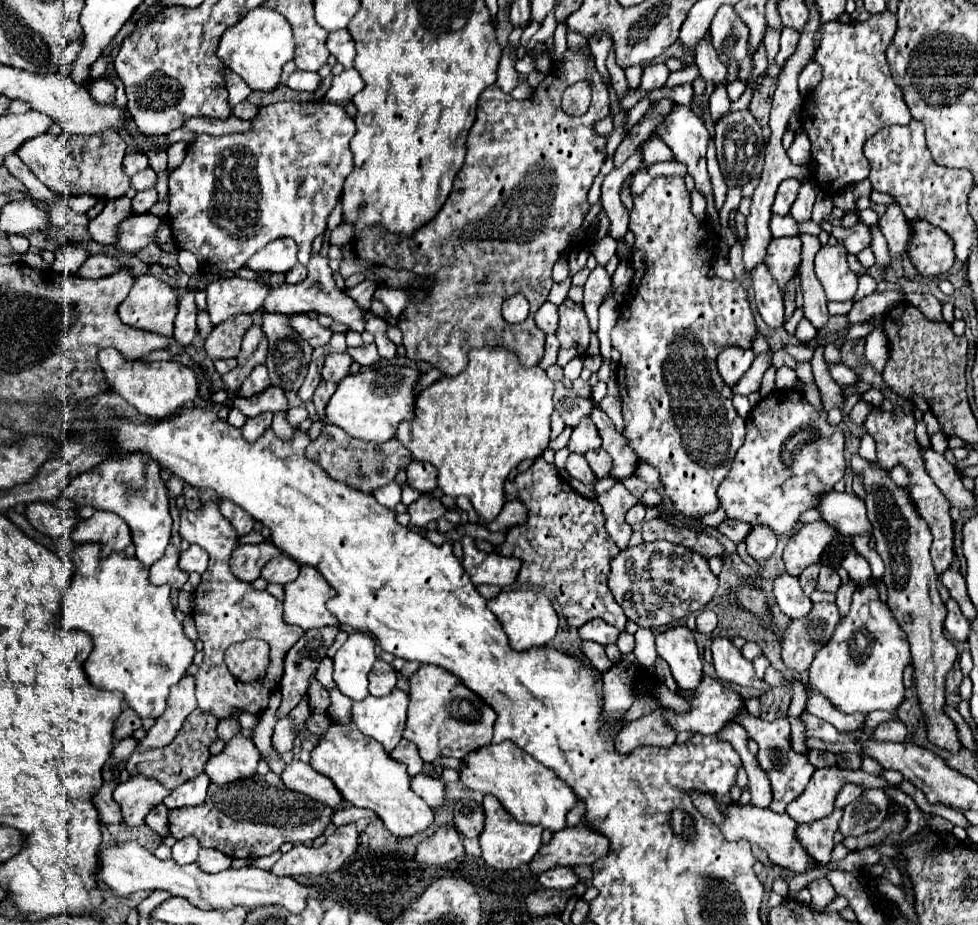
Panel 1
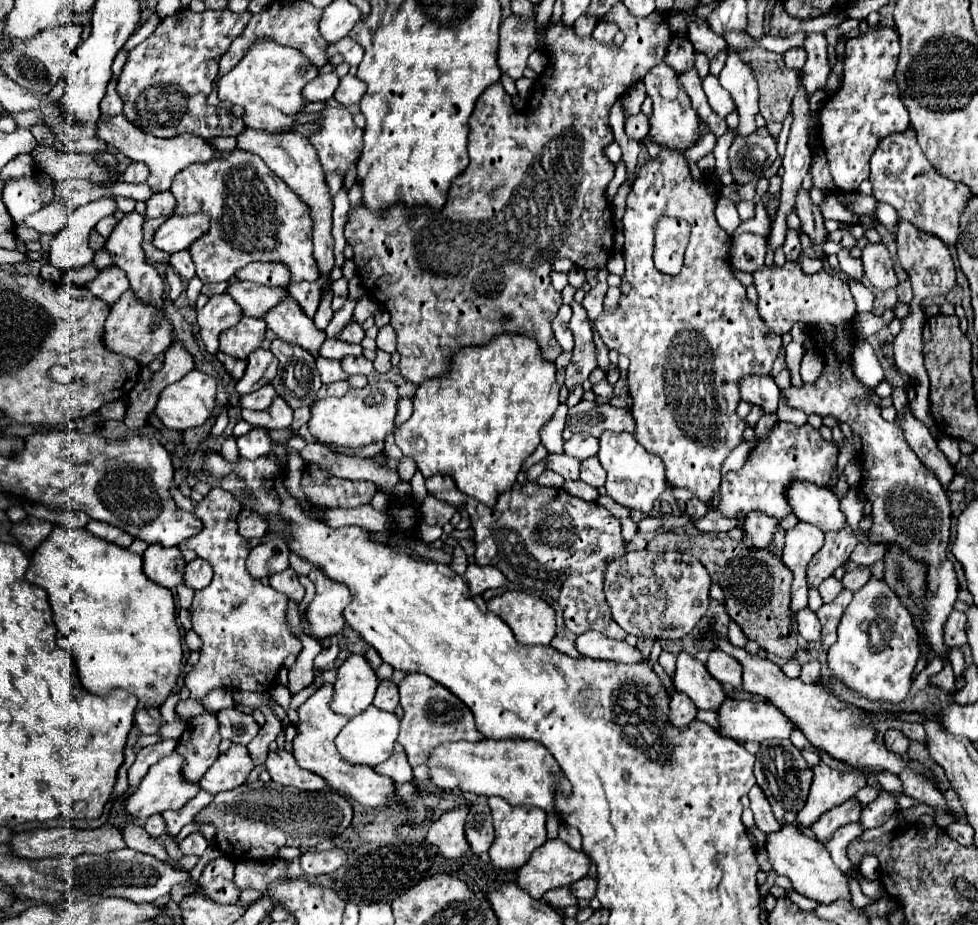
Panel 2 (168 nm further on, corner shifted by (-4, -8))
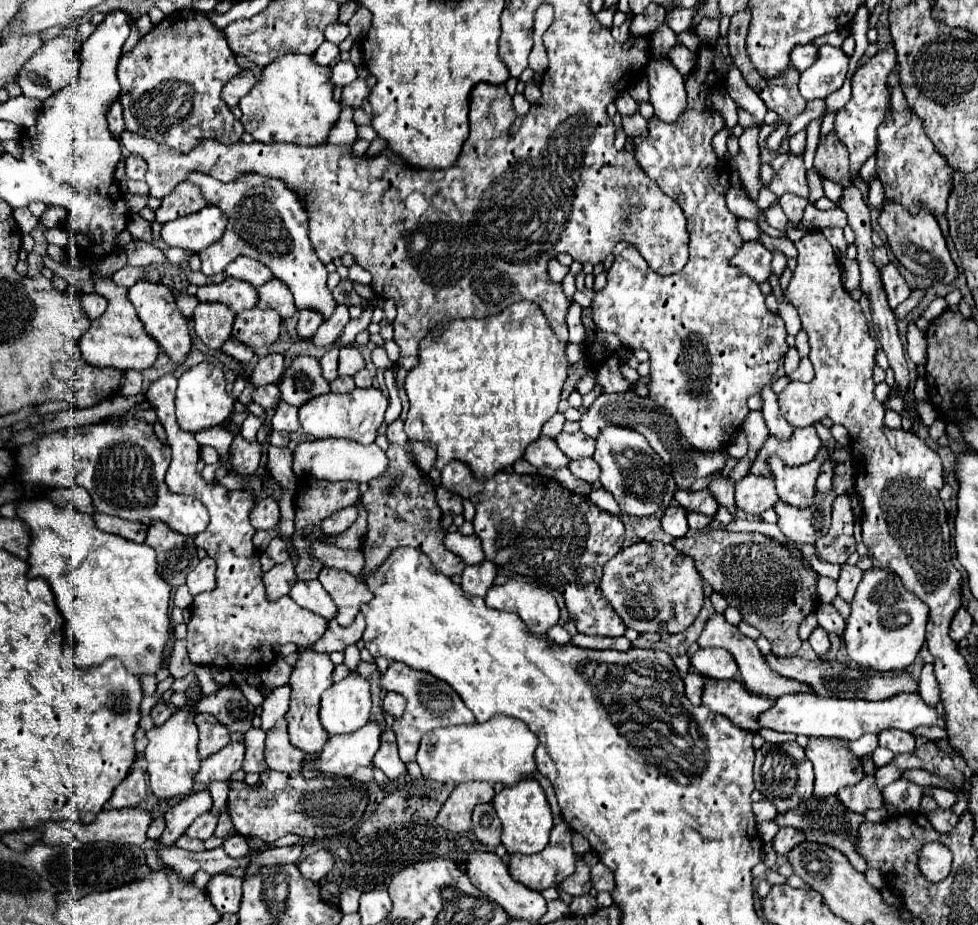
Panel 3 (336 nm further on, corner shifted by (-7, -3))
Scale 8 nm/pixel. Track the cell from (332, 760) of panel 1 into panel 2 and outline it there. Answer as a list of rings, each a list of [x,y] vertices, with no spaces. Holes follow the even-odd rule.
[[[324,684],[318,692],[314,692],[300,708],[298,708],[298,724],[300,724],[300,734],[294,738],[294,758],[298,762],[300,768],[316,772],[318,776],[322,776],[338,794],[342,794],[346,800],[354,800],[358,802],[364,810],[372,810],[372,808],[388,808],[394,814],[398,812],[412,812],[410,808],[404,806],[402,798],[396,794],[396,784],[394,780],[390,780],[388,776],[380,776],[376,774],[376,770],[372,766],[364,766],[364,764],[350,764],[348,760],[344,760],[344,756],[338,752],[334,738],[338,736],[338,732],[350,722],[350,718],[336,714],[330,708],[330,702],[334,698],[334,686],[332,684]]]

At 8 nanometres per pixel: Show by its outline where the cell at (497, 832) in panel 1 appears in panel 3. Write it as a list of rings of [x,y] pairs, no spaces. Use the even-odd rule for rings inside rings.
[[[525,779],[519,781],[511,787],[503,787],[495,797],[493,797],[493,807],[503,823],[503,835],[501,843],[507,847],[507,851],[513,853],[539,853],[547,843],[549,843],[549,833],[553,827],[553,817],[551,817],[551,807],[545,799],[543,787],[535,779]]]

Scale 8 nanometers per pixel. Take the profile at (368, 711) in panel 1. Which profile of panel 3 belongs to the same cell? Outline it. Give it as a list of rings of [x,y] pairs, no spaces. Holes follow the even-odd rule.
[[[369,721],[353,735],[329,737],[323,751],[313,757],[315,771],[349,777],[357,771],[357,767],[371,765],[371,759],[379,747],[379,735],[381,727]]]

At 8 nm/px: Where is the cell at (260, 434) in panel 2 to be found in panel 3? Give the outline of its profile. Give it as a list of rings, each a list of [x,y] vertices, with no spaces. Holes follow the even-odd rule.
[[[235,435],[229,451],[229,461],[235,473],[255,475],[261,465],[261,445],[245,441],[241,435]]]

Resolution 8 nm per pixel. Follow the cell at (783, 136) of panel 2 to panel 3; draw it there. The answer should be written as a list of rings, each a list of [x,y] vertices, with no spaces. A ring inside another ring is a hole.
[[[821,45],[819,59],[800,74],[799,92],[803,99],[827,99],[827,95],[843,87],[847,69],[849,57],[843,53],[843,49]]]

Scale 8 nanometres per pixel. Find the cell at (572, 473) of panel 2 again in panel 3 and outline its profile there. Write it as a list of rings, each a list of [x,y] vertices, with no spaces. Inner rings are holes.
[[[541,435],[537,441],[533,441],[525,453],[523,459],[529,461],[533,467],[567,467],[569,465],[569,457],[555,445],[555,441],[551,437]]]

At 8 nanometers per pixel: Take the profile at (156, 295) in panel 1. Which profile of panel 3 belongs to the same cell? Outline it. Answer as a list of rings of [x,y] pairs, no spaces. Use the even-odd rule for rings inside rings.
[[[95,279],[95,291],[109,299],[107,311],[99,317],[99,321],[91,321],[89,331],[83,333],[79,341],[79,351],[85,363],[93,367],[113,367],[117,371],[143,371],[151,367],[159,355],[159,345],[147,335],[141,319],[137,317],[135,307],[127,301],[127,289],[117,287],[111,279]]]

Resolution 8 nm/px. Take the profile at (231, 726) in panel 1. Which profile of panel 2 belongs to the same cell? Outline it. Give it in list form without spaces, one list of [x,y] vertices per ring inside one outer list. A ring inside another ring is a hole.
[[[226,708],[218,712],[220,736],[232,740],[234,744],[248,744],[258,734],[260,726],[250,714],[240,712],[238,708]]]

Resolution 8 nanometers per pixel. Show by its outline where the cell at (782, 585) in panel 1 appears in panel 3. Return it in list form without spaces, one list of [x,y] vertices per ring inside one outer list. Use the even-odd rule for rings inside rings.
[[[817,627],[817,629],[811,633],[809,643],[811,643],[811,647],[813,647],[817,659],[823,659],[823,661],[825,661],[825,659],[827,659],[827,653],[829,653],[829,649],[831,649],[831,643],[829,643],[829,637],[827,637],[827,631],[821,629],[821,627]]]

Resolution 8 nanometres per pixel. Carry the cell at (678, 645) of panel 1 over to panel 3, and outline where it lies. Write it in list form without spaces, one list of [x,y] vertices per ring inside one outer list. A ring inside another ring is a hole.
[[[707,679],[703,705],[711,711],[729,717],[737,727],[745,727],[751,731],[759,731],[759,715],[773,707],[769,697],[751,693],[739,681],[713,681]]]

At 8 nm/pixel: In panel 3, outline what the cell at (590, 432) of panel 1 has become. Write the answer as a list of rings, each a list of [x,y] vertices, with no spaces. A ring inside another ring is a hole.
[[[583,431],[577,433],[559,433],[555,437],[557,447],[569,457],[569,459],[581,459],[581,457],[591,457],[595,453],[595,441],[589,439]]]

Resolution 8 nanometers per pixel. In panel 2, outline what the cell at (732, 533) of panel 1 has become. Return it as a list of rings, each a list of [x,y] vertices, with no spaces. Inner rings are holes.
[[[710,508],[702,520],[696,520],[698,530],[712,532],[712,534],[726,534],[730,528],[736,528],[736,526],[738,526],[738,520],[718,516],[718,510],[714,510],[714,508]]]

